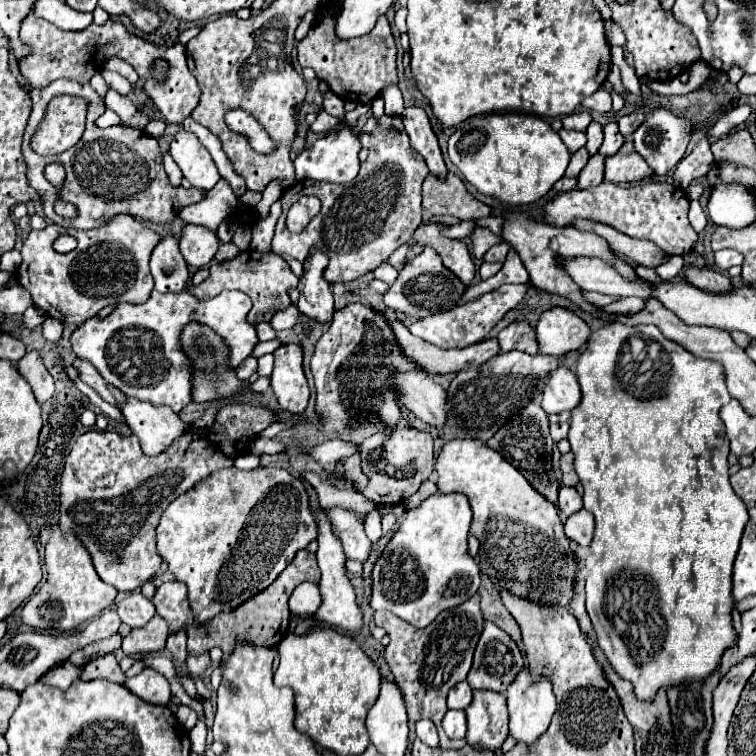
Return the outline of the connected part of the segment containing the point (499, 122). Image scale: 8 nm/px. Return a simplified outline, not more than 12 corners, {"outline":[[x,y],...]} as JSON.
{"outline":[[535,115],[463,121],[449,159],[483,195],[529,205],[571,153]]}

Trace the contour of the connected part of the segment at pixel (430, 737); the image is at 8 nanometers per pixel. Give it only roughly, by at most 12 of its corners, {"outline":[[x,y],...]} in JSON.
{"outline":[[417,721],[417,737],[437,747],[439,737],[431,721]]}

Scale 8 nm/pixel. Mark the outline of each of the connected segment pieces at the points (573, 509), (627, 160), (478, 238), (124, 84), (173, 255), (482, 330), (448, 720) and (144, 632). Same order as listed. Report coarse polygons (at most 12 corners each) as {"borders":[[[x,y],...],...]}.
{"borders":[[[575,487],[559,489],[559,511],[569,517],[583,509]],[[627,137],[605,159],[605,181],[637,183],[653,171]],[[475,229],[472,254],[482,259],[489,247],[497,245],[489,229]],[[102,70],[108,87],[121,95],[136,88],[116,72]],[[167,235],[151,253],[161,293],[179,293],[189,279],[177,239]],[[501,285],[409,325],[441,349],[487,337],[529,285]],[[449,709],[442,727],[449,739],[463,739],[465,711]],[[153,617],[123,639],[125,655],[157,653],[169,637],[167,621]]]}

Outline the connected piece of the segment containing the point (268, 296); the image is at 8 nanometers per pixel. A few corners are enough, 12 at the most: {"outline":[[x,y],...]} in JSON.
{"outline":[[245,251],[213,263],[187,291],[209,299],[247,293],[249,325],[291,305],[299,277],[275,253]]}

